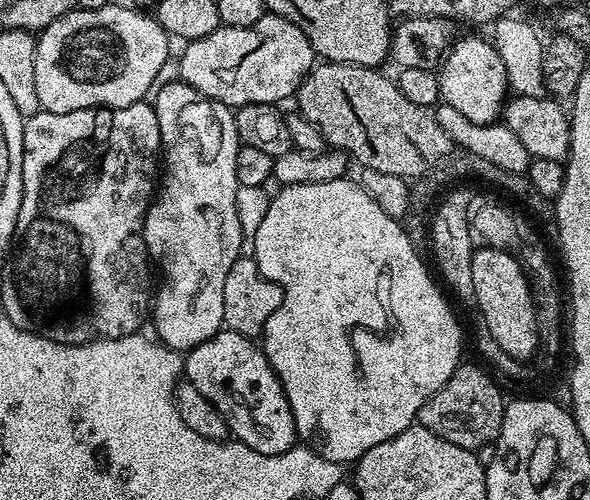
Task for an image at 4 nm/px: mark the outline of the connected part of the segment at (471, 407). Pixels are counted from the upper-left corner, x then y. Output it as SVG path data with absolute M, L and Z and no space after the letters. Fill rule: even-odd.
M462 363L443 387L422 403L418 424L458 447L475 451L495 442L504 422L505 404L499 387L478 366Z

